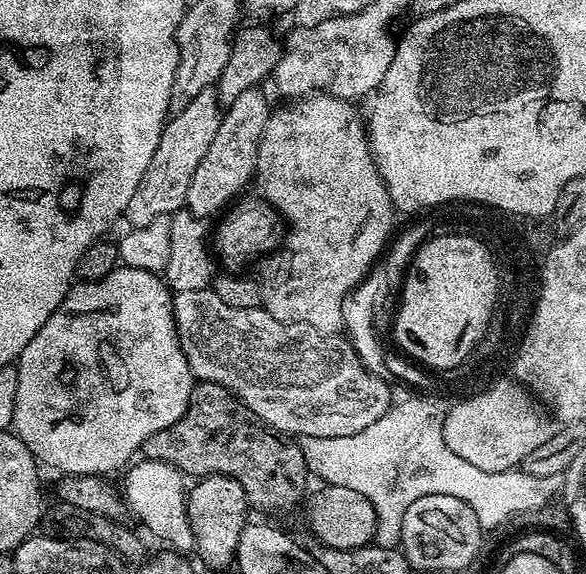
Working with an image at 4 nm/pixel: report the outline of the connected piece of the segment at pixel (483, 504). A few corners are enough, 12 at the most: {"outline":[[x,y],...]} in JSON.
{"outline":[[398,401],[356,436],[304,438],[309,473],[376,508],[464,500],[483,531],[532,512],[563,475],[484,471],[444,442],[443,411]]}

